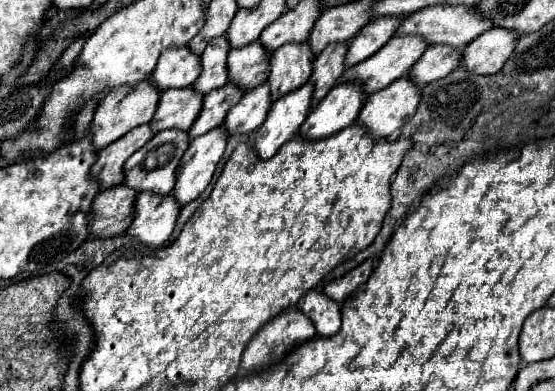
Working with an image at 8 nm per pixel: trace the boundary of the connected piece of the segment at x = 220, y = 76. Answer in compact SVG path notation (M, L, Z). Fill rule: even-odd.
M224 35L216 37L208 43L208 47L204 49L204 53L200 57L202 73L192 85L192 89L196 93L208 95L210 91L214 91L218 87L224 87L228 83L228 69L226 69L228 51L230 51L230 47L228 47L228 41L226 41Z

